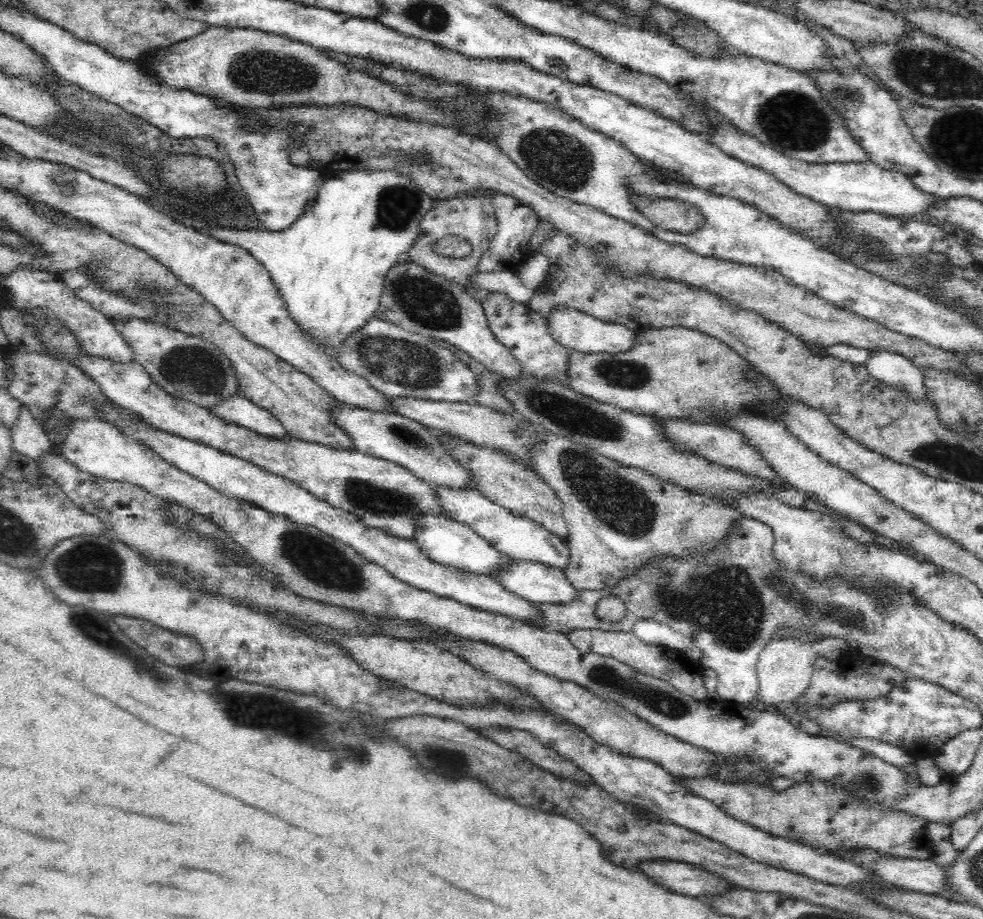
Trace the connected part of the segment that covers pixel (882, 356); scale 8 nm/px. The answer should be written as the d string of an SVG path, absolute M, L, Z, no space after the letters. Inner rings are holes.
M884 349L868 350L869 357L865 367L873 377L876 377L888 387L904 391L904 395L911 396L912 400L922 401L928 399L924 373L912 364L911 360L900 355L884 351Z

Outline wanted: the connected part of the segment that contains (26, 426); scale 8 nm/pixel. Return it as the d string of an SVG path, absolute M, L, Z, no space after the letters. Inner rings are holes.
M21 404L16 424L12 428L14 453L38 461L44 454L55 450L48 436L34 420L26 404Z

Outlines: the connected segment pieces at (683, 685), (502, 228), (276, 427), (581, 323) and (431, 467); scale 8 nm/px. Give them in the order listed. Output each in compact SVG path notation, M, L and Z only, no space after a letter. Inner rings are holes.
M598 629L587 631L572 630L566 634L568 641L582 653L594 653L600 656L610 657L614 660L630 665L636 671L644 673L656 679L668 681L676 689L684 694L694 697L699 702L708 701L708 689L704 685L703 667L700 662L688 659L681 651L671 651L665 647L644 644L633 631L619 633L612 630L604 632Z
M476 189L475 194L491 200L492 209L494 209L497 220L497 234L493 241L490 242L490 246L484 251L484 254L480 256L480 260L476 264L476 272L510 271L511 273L516 273L529 256L525 250L528 249L529 241L532 240L532 234L536 232L540 222L538 215L532 208L522 204L513 196L490 189Z
M228 396L226 400L216 404L210 411L212 415L219 416L226 423L238 425L238 427L243 427L268 439L294 438L289 437L287 430L271 412L256 406L244 396Z
M558 304L548 316L544 316L551 332L552 339L566 347L570 351L580 351L583 353L606 352L616 354L628 351L636 341L636 332L618 323L606 323L603 320L584 314L580 310L568 308L563 304Z
M336 400L336 406L328 412L333 424L344 429L345 434L353 440L353 448L357 452L369 456L388 460L420 477L430 487L444 487L452 489L474 489L472 478L464 466L455 461L444 448L443 442L428 428L408 417L400 416L395 412L367 410L343 404Z

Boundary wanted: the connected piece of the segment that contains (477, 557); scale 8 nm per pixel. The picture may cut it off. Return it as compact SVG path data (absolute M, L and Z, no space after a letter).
M446 513L422 514L420 519L416 520L413 538L420 550L436 565L460 569L474 575L496 575L497 571L511 560L508 555L498 552L486 539L478 536L467 524L456 522Z

